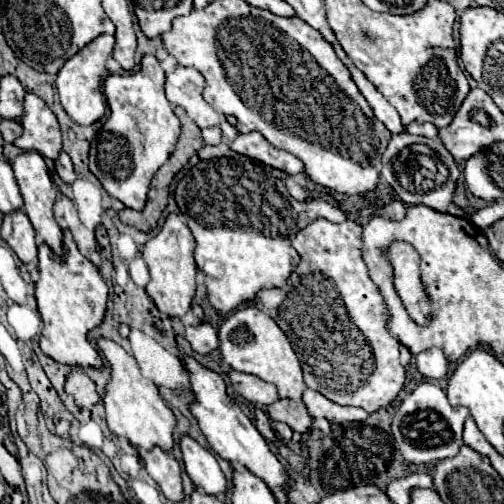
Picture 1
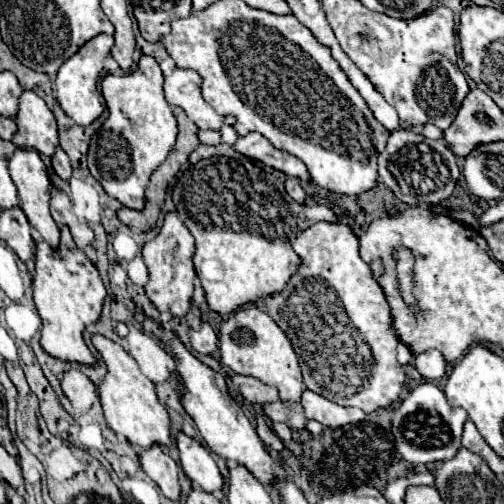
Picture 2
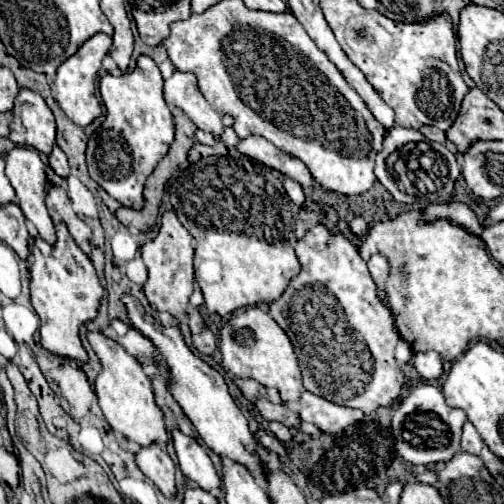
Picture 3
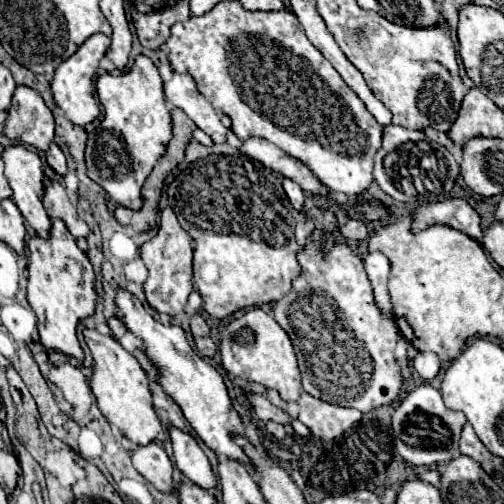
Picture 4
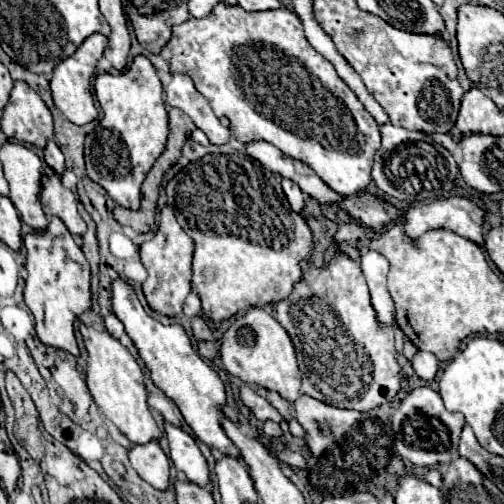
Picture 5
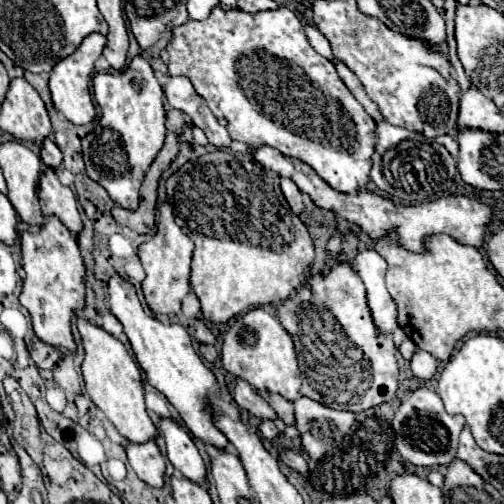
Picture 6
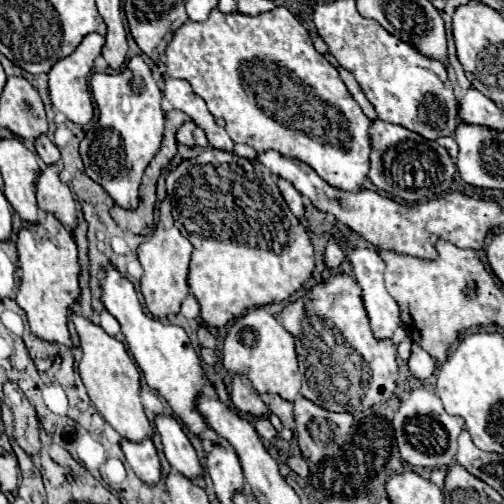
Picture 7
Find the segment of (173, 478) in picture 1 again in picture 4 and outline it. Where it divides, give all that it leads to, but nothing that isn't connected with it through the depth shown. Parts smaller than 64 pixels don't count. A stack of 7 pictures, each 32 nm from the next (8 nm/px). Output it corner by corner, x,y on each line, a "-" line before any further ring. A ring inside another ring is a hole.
158,442
138,446
132,452
134,468
160,492
172,492
172,462

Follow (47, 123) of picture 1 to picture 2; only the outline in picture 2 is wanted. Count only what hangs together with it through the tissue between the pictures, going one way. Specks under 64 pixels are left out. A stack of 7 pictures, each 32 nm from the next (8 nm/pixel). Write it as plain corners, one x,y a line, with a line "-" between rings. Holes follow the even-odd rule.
22,92
18,98
18,112
14,122
18,124
18,132
12,136
12,142
18,148
34,148
40,154
52,156
58,146
56,118
36,92

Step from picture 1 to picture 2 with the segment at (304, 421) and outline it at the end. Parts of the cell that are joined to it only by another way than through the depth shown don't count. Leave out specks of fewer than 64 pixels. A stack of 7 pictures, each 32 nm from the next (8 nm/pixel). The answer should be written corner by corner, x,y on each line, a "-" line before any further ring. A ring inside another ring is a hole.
274,402
274,404
262,404
262,412
268,420
272,422
282,422
292,430
304,430
304,414
300,404
290,404
290,402

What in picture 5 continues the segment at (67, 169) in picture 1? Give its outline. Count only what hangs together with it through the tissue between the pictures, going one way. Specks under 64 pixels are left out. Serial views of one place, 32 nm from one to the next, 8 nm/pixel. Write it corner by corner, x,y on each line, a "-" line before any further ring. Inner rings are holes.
48,140
46,142
46,148
44,148
44,162
54,168
58,174
64,172
64,154
60,152
60,148
56,146
54,140

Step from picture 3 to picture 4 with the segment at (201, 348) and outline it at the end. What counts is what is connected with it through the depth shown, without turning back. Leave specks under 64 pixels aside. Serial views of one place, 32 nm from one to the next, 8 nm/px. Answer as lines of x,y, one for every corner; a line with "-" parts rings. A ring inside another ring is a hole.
196,338
196,348
206,358
212,358
216,354
216,342
212,338

